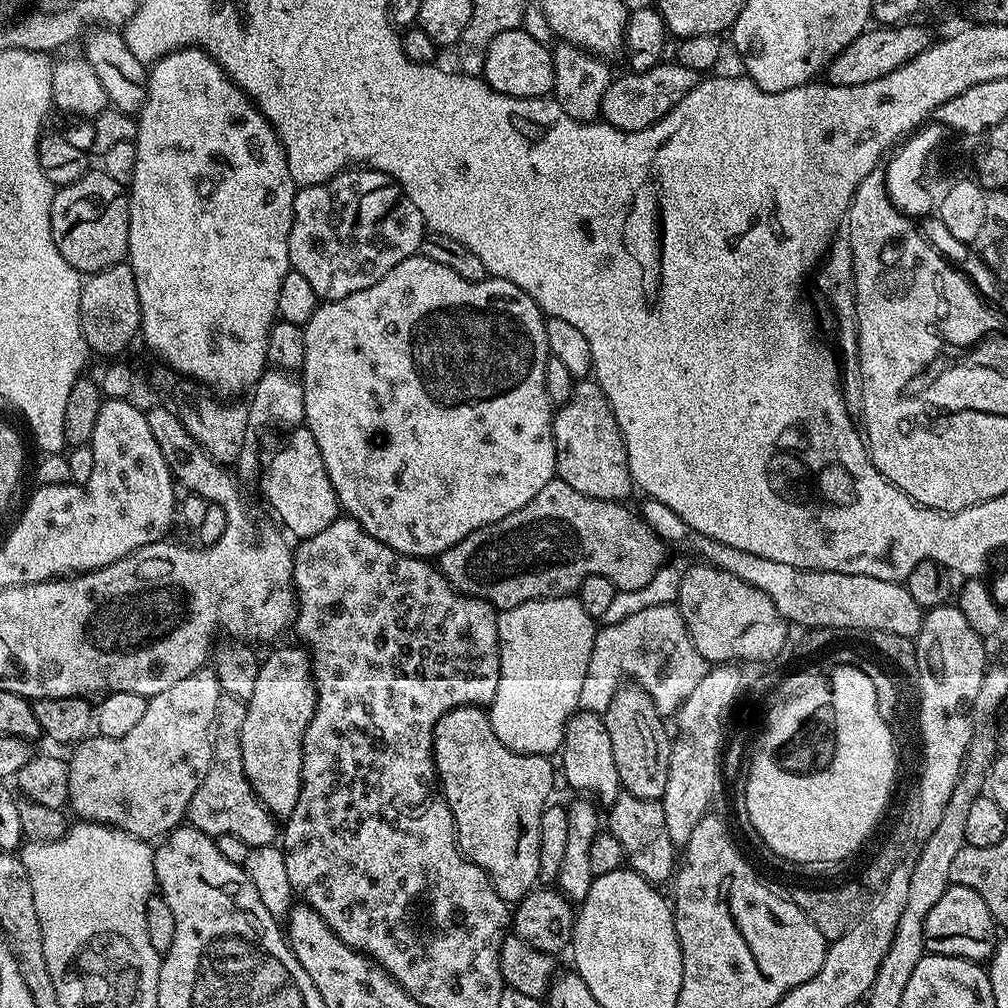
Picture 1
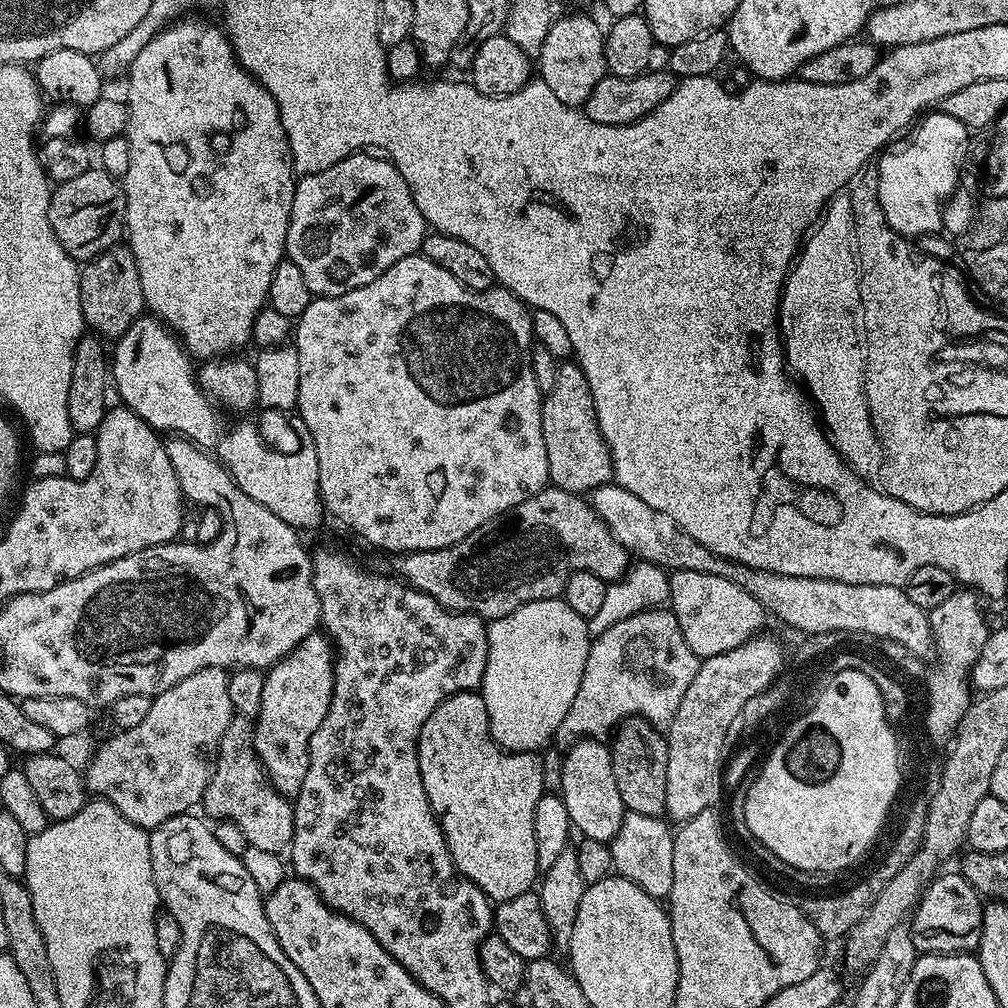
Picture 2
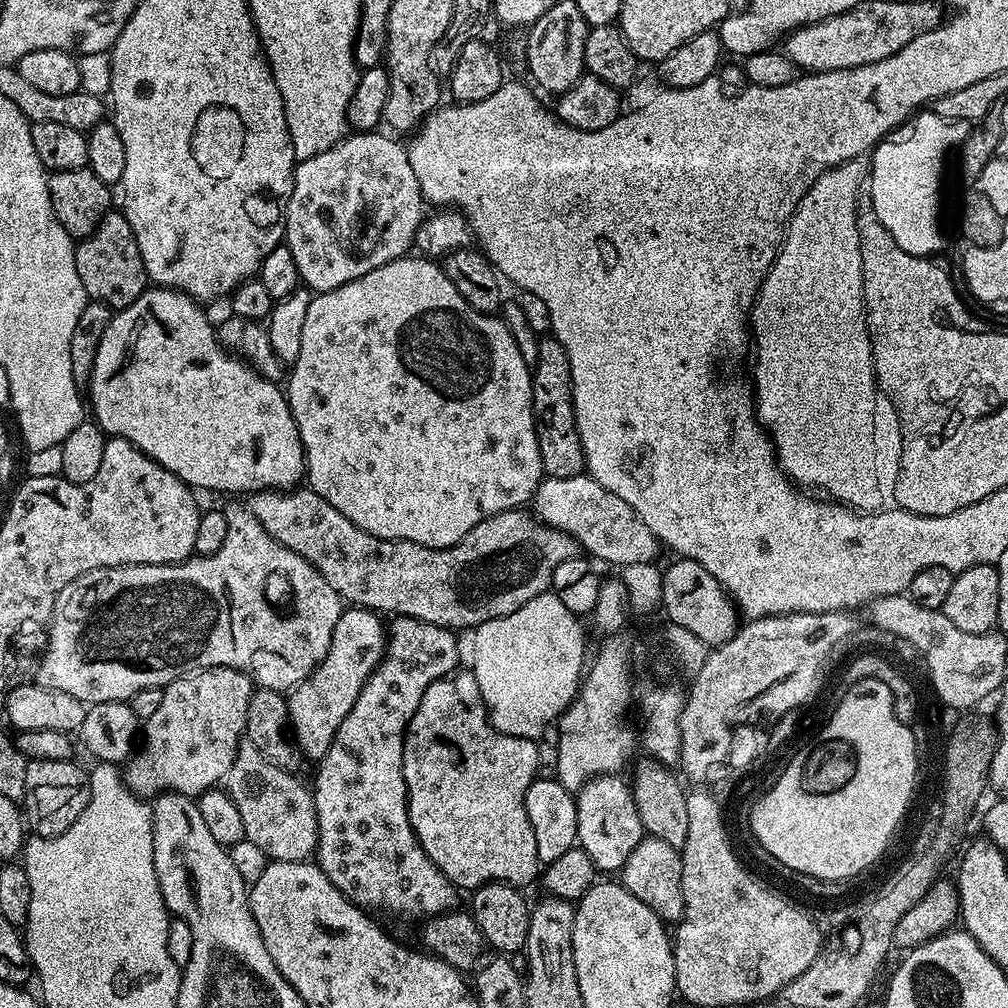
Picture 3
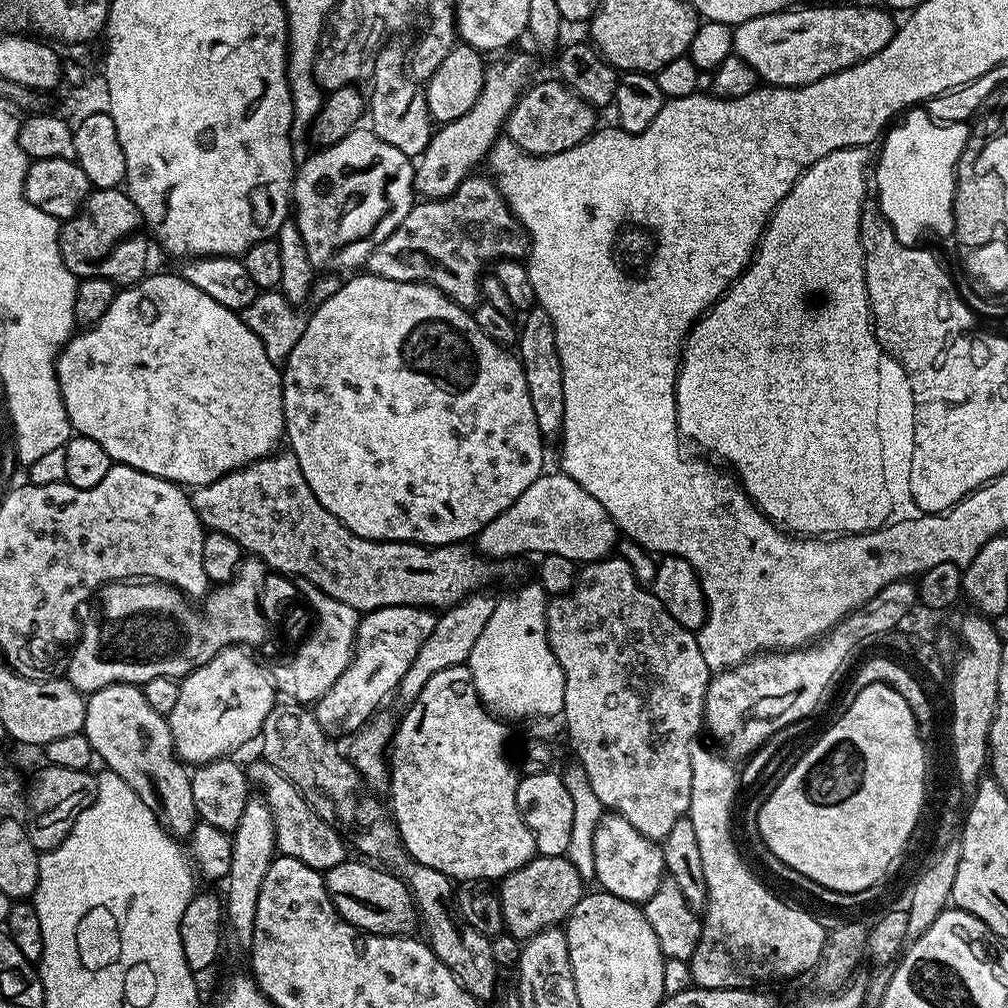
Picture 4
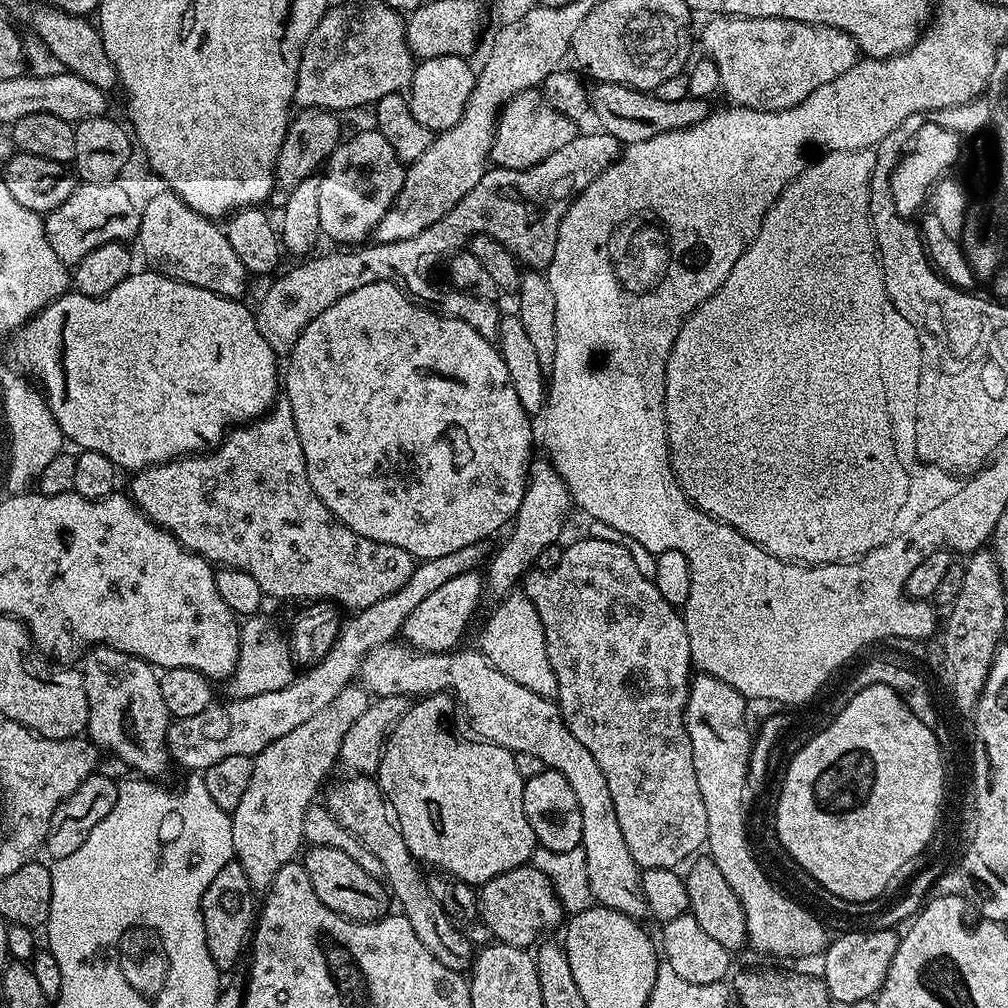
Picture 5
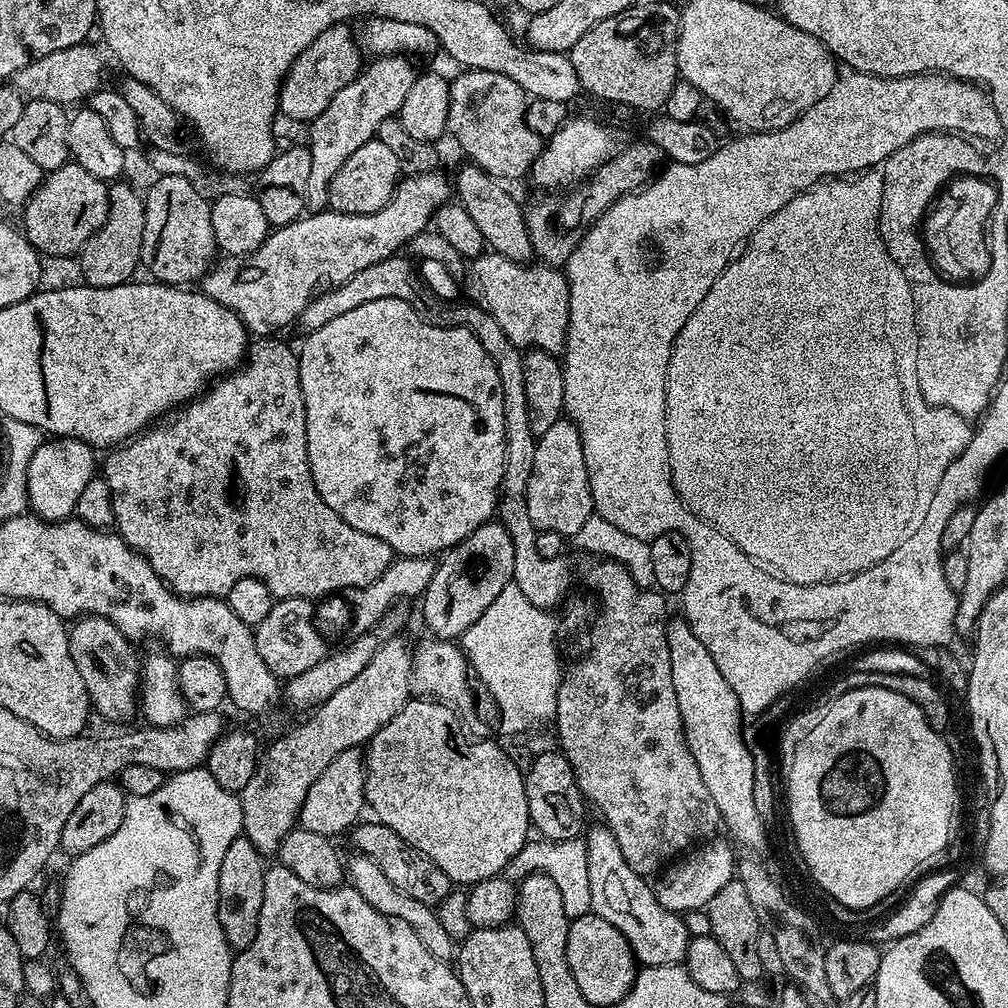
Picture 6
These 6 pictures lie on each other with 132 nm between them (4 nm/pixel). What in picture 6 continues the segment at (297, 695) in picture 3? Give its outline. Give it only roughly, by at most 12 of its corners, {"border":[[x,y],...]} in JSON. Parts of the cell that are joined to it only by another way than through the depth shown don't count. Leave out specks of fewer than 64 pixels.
{"border":[[499,522],[443,553],[424,591],[429,633],[450,641],[513,583]]}

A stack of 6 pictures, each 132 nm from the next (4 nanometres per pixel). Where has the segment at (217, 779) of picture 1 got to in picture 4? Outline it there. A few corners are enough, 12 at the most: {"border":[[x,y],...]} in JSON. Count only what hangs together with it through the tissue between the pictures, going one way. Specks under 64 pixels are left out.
{"border":[[262,758],[264,791],[279,855],[322,874],[346,859],[345,837]]}

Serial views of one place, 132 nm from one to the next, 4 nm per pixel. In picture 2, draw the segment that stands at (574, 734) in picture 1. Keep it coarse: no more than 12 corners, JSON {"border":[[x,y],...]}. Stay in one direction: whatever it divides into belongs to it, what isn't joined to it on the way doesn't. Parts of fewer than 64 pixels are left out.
{"border":[[596,738],[563,753],[573,829],[610,842],[626,815],[612,749]]}

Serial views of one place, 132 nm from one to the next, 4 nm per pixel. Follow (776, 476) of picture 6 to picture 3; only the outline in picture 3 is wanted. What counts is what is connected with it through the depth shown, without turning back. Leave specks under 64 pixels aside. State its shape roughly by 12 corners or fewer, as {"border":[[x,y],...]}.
{"border":[[863,159],[800,200],[750,313],[754,415],[793,484],[861,514]]}

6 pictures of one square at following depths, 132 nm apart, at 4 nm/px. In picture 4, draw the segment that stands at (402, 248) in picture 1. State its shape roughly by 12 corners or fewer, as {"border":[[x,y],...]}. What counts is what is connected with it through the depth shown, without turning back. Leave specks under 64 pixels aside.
{"border":[[353,130],[294,172],[317,270],[356,270],[414,203],[413,161]]}

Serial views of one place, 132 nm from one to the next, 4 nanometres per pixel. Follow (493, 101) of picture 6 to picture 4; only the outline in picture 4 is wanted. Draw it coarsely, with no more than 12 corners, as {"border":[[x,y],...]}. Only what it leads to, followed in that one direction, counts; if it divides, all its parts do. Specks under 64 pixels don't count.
{"border":[[559,79],[535,84],[507,137],[553,156],[597,131],[597,109]]}

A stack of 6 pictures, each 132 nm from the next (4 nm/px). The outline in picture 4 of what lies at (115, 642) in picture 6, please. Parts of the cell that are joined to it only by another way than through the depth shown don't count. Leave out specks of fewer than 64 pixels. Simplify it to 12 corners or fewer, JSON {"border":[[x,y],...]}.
{"border":[[143,687],[86,700],[93,753],[169,834],[198,823],[192,778]]}

